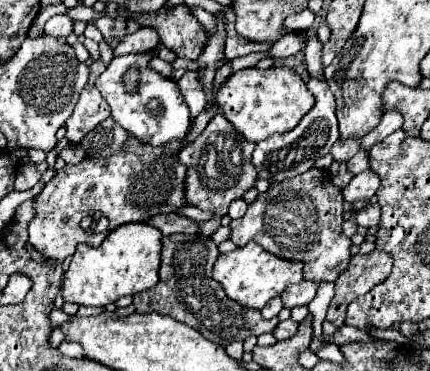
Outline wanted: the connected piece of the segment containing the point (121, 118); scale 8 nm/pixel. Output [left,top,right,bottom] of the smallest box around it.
[96,50,190,146]

